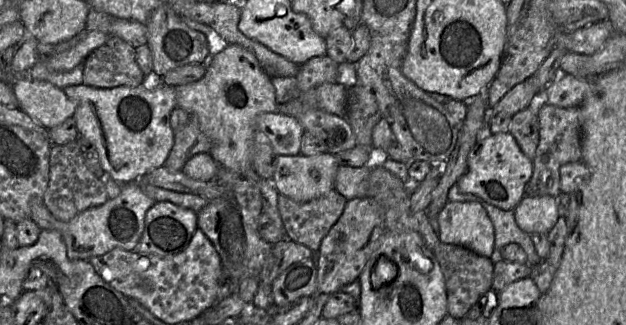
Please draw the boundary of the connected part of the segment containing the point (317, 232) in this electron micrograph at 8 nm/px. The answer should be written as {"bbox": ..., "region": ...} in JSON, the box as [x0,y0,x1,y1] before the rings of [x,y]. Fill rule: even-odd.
{"bbox":[278,189,347,252],"region":[[[335,189],[307,202],[296,202],[278,193],[278,210],[287,238],[317,252],[323,238],[340,218],[346,202],[347,199]]]}

